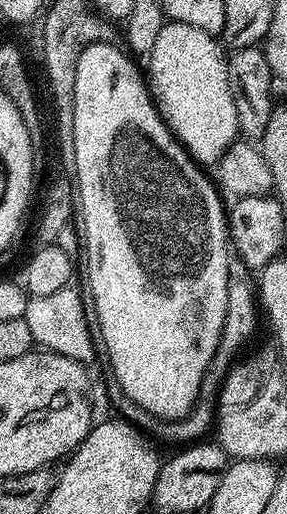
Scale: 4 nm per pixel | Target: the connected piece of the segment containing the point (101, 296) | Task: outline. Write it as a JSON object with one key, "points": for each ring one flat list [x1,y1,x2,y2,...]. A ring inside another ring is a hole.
{"points":[[96,42,83,48,75,64,75,164,72,169,77,173,75,202,78,207,81,205,79,230,83,235,85,270,89,273,87,284,91,288,91,296,95,296,95,312,99,312,99,328,103,328,103,344,107,344,107,365,115,372,119,388,123,388,123,392,127,392,127,396,131,396,131,400,135,400,139,408,156,418,181,418,197,403,205,369,211,356,215,356,215,348,223,332,223,320,227,316,227,244,230,241,227,210,226,207,221,207,222,195,218,187,205,179,205,174,201,171,204,169,186,154,184,146,173,137,173,133,158,114,142,71,141,74,137,71,136,64,132,62,134,59,121,49,120,45]]}

